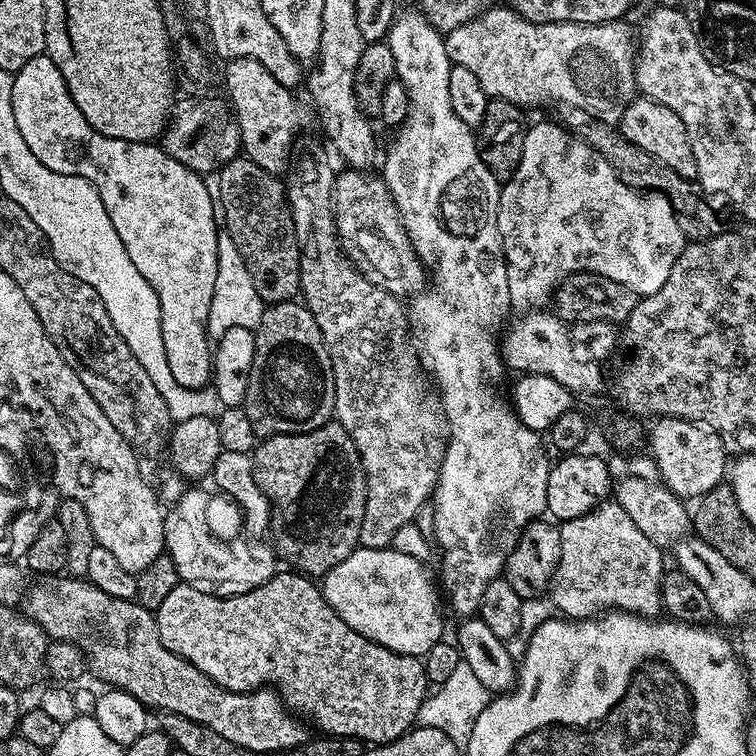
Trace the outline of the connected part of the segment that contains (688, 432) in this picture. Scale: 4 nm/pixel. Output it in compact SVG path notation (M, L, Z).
M665 416L657 419L652 433L647 433L646 444L652 451L652 460L660 471L659 479L665 488L668 488L684 502L692 502L704 496L714 486L718 486L725 479L724 443L715 432L705 425L696 424L693 420L680 420L676 416Z

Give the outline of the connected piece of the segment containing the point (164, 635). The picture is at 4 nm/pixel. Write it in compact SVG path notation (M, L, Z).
M295 570L277 571L276 575L271 576L262 586L237 596L202 594L202 590L194 590L189 584L179 583L174 586L174 590L170 591L170 594L163 599L162 604L154 611L156 625L158 626L158 638L162 638L162 646L166 646L166 650L186 658L186 662L198 666L198 670L202 670L202 674L206 674L211 680L218 682L218 686L229 688L231 692L250 692L254 688L271 686L280 693L280 697L284 700L284 705L287 708L291 708L297 716L307 721L313 729L321 728L324 731L321 733L327 734L329 737L351 738L359 740L368 746L389 744L391 740L397 740L399 736L403 736L409 728L416 724L418 710L422 706L424 697L429 695L430 692L423 659L418 656L398 654L394 650L376 644L370 638L358 634L358 630L346 626L346 622L342 622L342 618L338 618L338 614L326 602L323 591L317 585L315 588L312 584L315 583L309 577Z

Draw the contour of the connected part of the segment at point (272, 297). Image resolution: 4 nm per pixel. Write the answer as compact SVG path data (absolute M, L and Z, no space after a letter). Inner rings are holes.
M243 154L219 173L224 211L222 224L237 244L254 288L265 305L293 299L300 290L300 255L285 181L277 173L262 170L262 166Z

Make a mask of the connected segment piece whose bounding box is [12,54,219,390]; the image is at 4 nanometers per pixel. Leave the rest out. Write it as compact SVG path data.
M47 54L30 58L30 62L26 62L26 66L22 66L14 73L12 77L12 105L14 106L14 122L18 122L18 134L22 134L26 146L30 146L30 154L34 154L34 158L38 158L38 162L42 162L42 166L62 174L86 178L92 183L94 190L98 190L98 198L102 198L102 206L106 206L106 214L110 214L110 222L114 222L114 230L118 230L118 238L122 238L122 246L126 246L126 254L130 254L130 262L134 262L134 266L138 266L138 274L142 274L142 278L146 278L146 282L150 282L154 294L158 296L158 306L162 318L162 342L166 348L166 362L170 365L170 374L174 374L174 380L178 382L178 386L207 389L212 379L213 354L208 336L207 320L210 314L211 298L214 295L214 282L217 281L218 275L219 231L218 218L214 214L214 206L210 202L210 193L206 190L204 176L182 166L182 162L178 162L173 156L166 154L159 143L126 142L96 132L94 126L90 126L90 122L86 122L82 110L78 110L70 90L62 78L62 70L58 70L58 66L54 66L54 62Z

